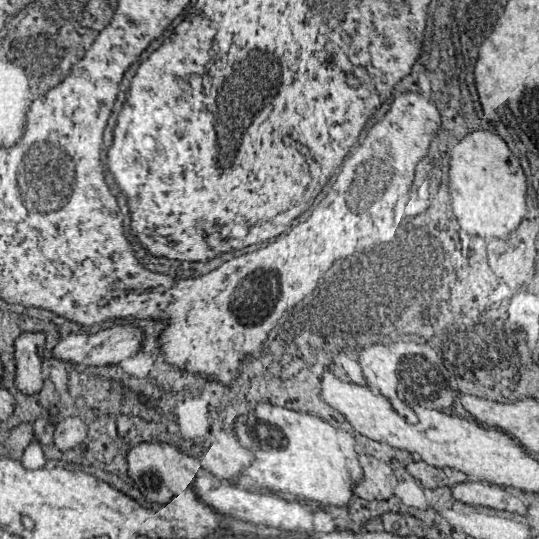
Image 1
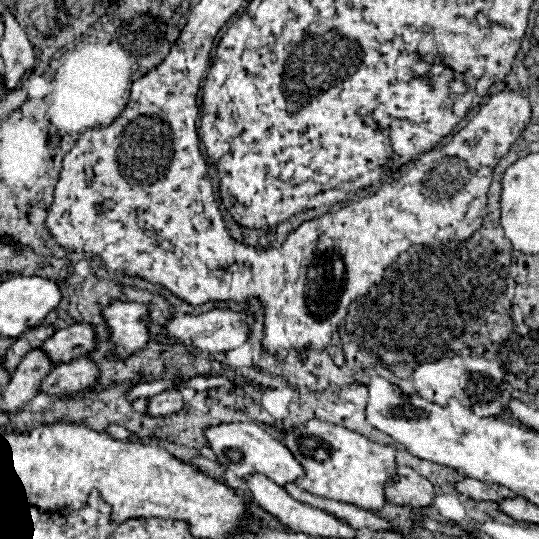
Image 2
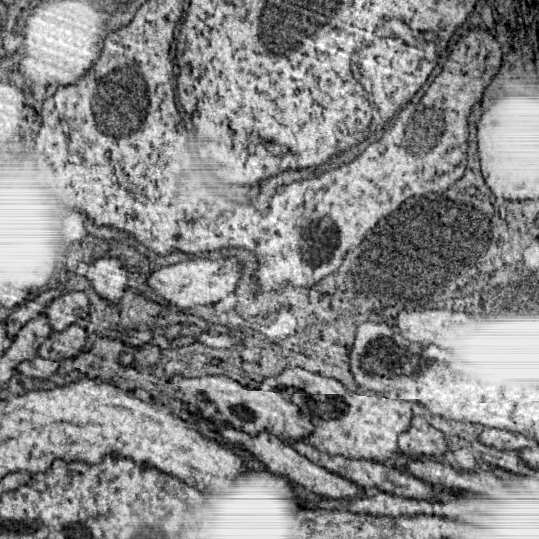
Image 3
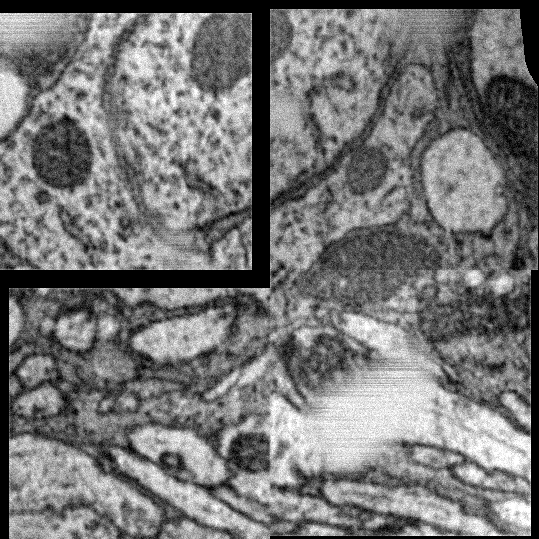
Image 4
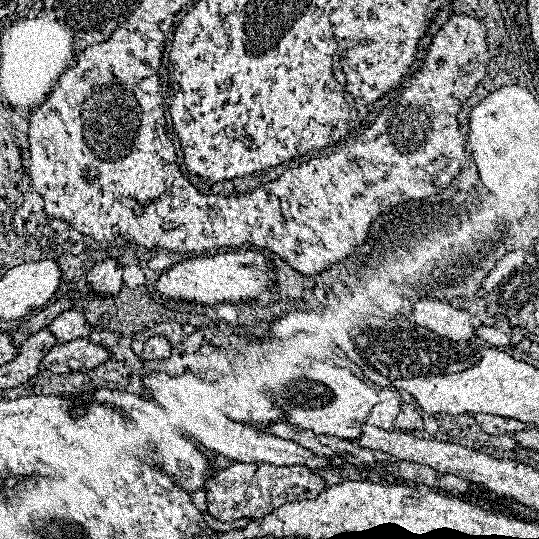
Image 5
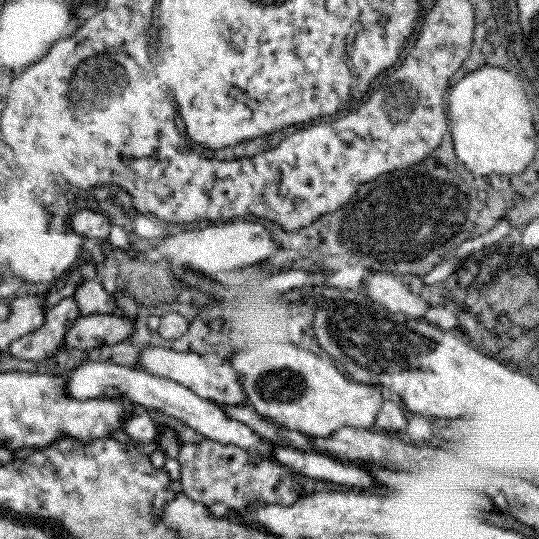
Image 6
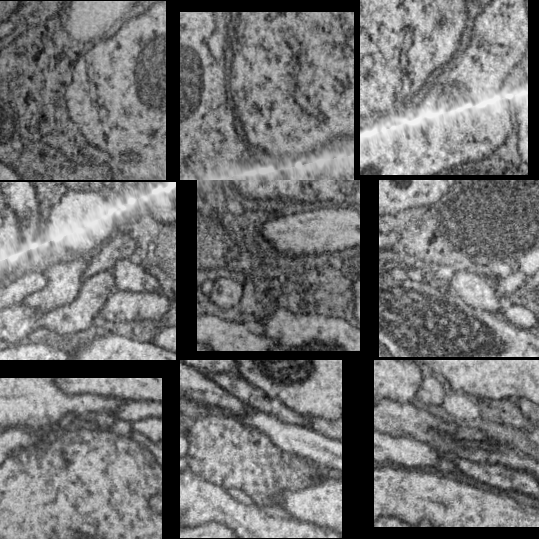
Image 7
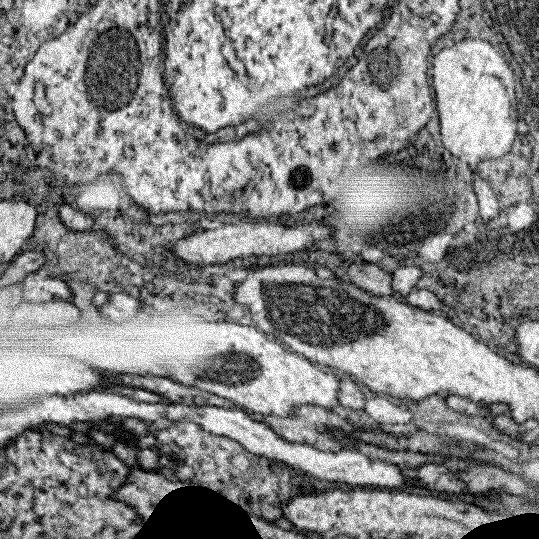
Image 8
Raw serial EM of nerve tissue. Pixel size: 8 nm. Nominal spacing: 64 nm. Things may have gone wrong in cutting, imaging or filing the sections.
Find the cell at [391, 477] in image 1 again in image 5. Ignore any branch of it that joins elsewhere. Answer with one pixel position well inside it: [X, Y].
[409, 420]

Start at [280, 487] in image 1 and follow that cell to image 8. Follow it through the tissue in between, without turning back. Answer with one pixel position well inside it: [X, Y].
[241, 365]

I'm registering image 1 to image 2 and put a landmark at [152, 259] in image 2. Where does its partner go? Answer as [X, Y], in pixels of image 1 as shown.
[52, 283]

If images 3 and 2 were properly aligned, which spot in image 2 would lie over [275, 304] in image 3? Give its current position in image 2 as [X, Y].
[289, 353]

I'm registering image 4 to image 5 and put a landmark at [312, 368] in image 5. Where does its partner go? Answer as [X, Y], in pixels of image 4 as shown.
[255, 420]

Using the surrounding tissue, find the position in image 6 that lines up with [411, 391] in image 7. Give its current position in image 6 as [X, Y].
[367, 415]

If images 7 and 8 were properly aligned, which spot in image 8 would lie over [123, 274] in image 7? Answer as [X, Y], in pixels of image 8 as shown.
[24, 287]

